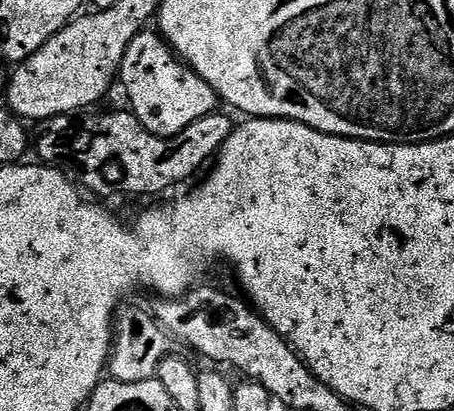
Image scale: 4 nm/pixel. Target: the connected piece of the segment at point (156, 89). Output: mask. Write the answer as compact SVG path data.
M155 31L139 32L131 40L129 47L125 47L125 53L119 63L117 81L118 84L123 84L123 89L127 92L127 101L131 104L128 105L130 113L138 119L141 127L145 127L147 133L158 137L177 135L177 131L185 131L189 123L197 123L197 119L216 112L217 109L217 98L213 89L184 65L162 36Z

